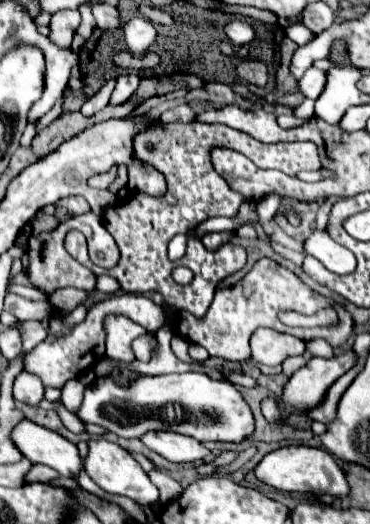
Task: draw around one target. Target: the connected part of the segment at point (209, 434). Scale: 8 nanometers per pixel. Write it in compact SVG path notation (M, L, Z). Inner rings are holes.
M184 372L166 376L144 376L136 380L130 388L122 388L112 380L98 378L84 392L84 402L78 416L84 422L98 424L124 438L140 438L148 430L170 430L184 436L194 436L198 442L244 442L254 434L254 414L238 392L238 388L228 380L214 380L208 374ZM216 416L216 422L210 418Z

